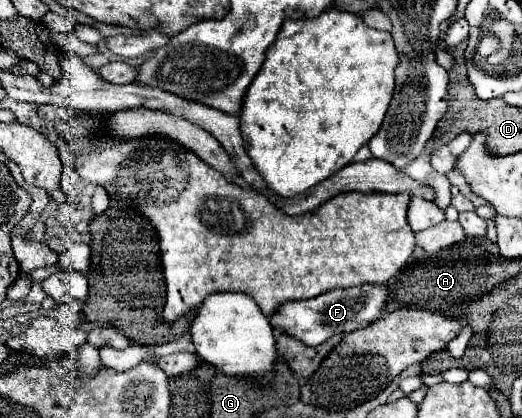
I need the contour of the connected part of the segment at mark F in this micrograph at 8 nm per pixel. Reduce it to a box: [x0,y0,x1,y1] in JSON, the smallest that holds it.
[270,283,392,345]

